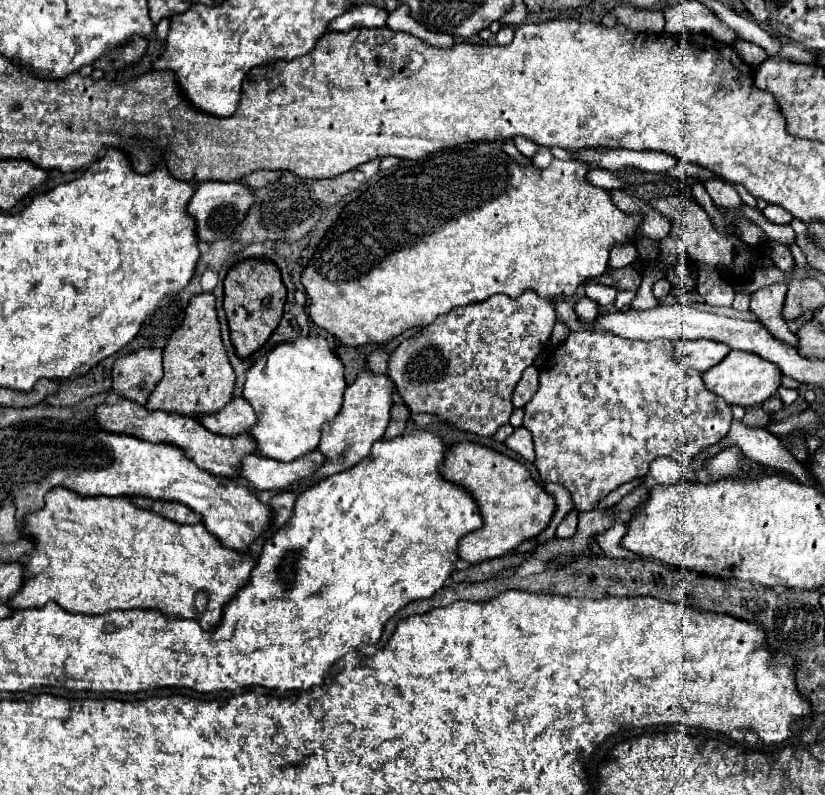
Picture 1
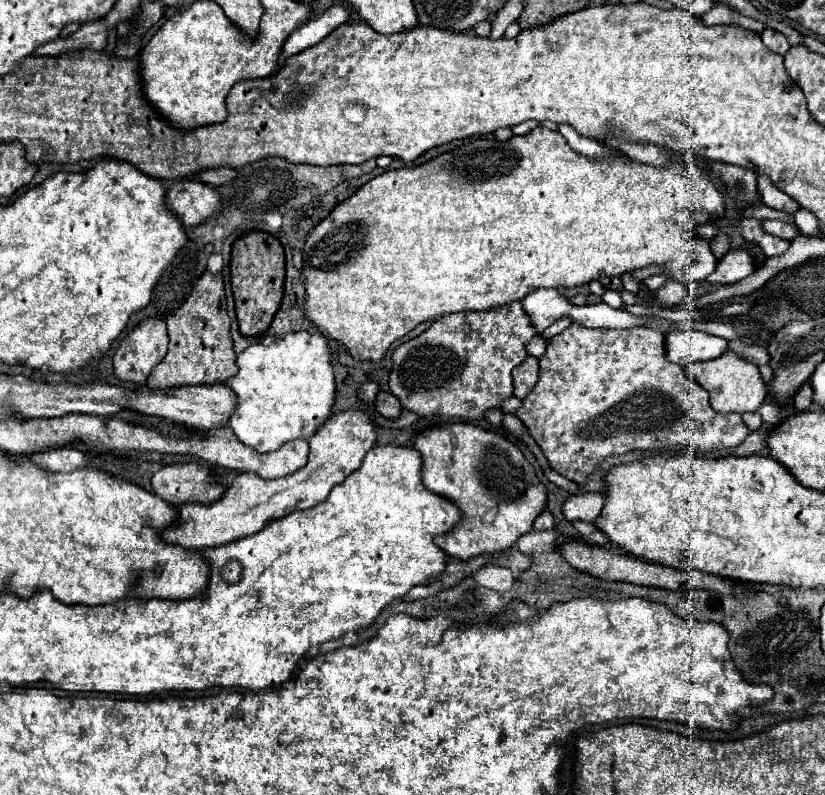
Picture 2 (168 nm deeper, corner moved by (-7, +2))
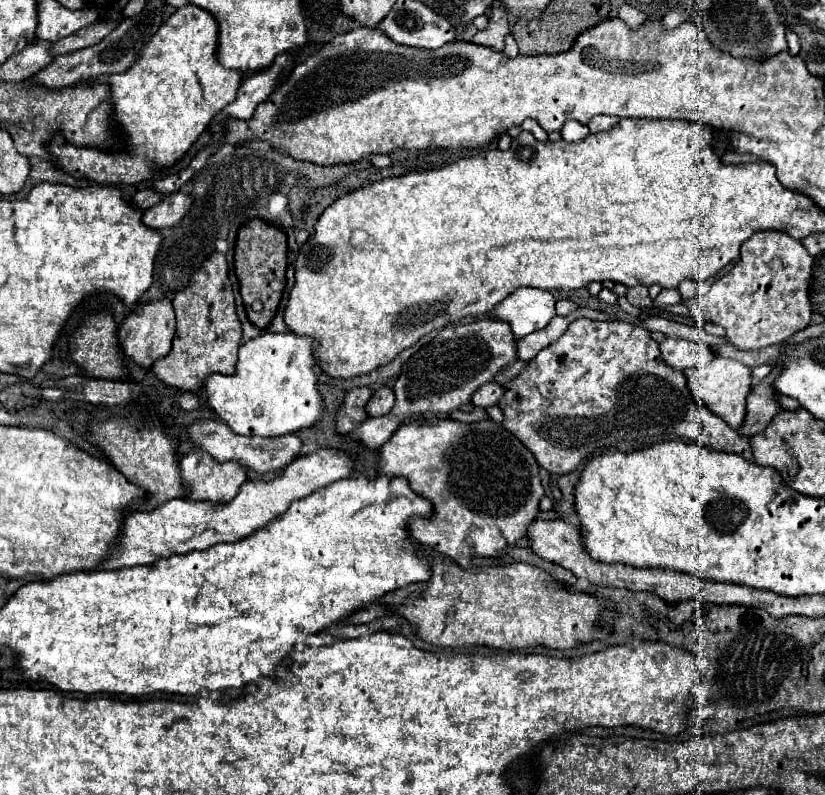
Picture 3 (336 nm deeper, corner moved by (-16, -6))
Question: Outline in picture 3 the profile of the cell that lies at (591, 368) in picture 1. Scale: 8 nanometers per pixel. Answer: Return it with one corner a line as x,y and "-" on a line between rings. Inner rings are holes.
574,319
566,333
556,341
552,343
550,347
542,349
530,363
528,367
524,369
524,373
510,381
508,387
506,387
506,393
504,393
504,399
500,401
500,409
504,411
504,427
516,435
536,457
536,461
550,473
554,475
568,475
576,469
580,469
592,455
596,455
596,451
600,447
616,447
620,441
636,441
636,443
648,443
652,439
662,439
666,441
668,437
670,439
686,439
686,441
694,441
694,443
700,443
708,449
714,449
714,451
726,451
726,453
736,453
736,455
742,455
744,459
752,459
752,447
750,447
750,441
748,437
740,437
740,433
732,427
728,427
716,413
712,413
710,409
706,409
696,397
692,397
692,391
688,389
686,385
686,377
682,371
676,371
672,367
668,367
660,355
660,347
658,343
650,337
650,331
644,329
644,327
638,327
638,325
630,325
630,323
624,323
624,321
592,321
592,319

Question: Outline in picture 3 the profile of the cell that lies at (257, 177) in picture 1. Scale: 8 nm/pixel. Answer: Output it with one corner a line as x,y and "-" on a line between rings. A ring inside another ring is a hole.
142,189
142,191
138,191
136,195
134,195
134,205
140,205
142,209
148,209
148,205
152,207
152,203
156,203
156,201
160,201
162,197
166,197
164,193
158,193
158,191
154,191
154,189

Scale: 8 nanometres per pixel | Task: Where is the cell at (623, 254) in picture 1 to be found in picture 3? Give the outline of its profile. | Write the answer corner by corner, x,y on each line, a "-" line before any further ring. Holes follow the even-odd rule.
662,289
662,293
660,293
656,299
652,299
652,305
654,305
656,309
668,307
668,305
676,305
676,303
680,303
680,293
678,289

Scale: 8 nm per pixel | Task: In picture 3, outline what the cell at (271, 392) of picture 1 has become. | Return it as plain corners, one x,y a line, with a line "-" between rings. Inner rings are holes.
262,333
240,345
236,375
212,375
204,389
214,413
236,435
282,437
318,425
326,405
318,391
316,341
296,333

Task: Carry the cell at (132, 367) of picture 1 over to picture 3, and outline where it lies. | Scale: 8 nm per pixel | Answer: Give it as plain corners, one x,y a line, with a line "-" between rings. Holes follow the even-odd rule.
164,299
164,301
152,301
146,305
138,305
136,311
120,327
118,339
120,339
122,351
128,361
136,363
142,369
150,369
158,359
164,359
170,353
174,333
176,333
174,309
172,309
172,303

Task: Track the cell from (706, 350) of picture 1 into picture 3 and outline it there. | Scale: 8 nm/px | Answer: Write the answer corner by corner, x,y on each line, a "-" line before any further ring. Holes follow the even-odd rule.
664,339
660,343
660,351
664,361
674,369
688,369
688,367
702,367
714,359
712,349
702,343
686,341
686,339

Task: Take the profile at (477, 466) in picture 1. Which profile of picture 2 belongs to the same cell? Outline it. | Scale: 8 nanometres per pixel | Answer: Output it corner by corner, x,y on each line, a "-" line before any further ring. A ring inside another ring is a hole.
471,423
435,425
435,427
429,427
421,433
417,433
411,441
413,441
413,449
417,449
421,453
423,485
429,491
449,499
461,511
459,523
449,533
435,537
435,543
449,557
467,561
477,555
501,553
501,551
509,549
521,535
525,535
533,529
535,517
545,509
547,495
545,495
545,487
541,485
541,481
535,475
533,465
525,459
519,445
515,445
513,441
509,441
507,437
503,437
495,431
487,431
487,429
471,425

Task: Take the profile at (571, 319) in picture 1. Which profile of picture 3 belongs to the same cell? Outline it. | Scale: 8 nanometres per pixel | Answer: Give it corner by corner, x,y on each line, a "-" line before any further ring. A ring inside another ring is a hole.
532,287
518,289
504,303
500,303
490,315
512,325
516,337
526,337
538,329
544,329
556,317
556,299
550,291

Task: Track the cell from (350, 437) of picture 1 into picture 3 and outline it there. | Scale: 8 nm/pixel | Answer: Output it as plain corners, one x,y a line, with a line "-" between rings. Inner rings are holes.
320,447
310,455
298,457
298,461
288,465
288,469
284,469
272,481
246,481
240,487
240,493
230,503
170,499
152,511
136,511
134,515
128,515
128,521
124,523
124,545
120,545
120,555
116,553
116,561
108,561
108,565
104,565
102,569
150,565
164,557
202,551
218,543
242,541
252,533
266,529
274,519
282,517
294,501
300,501
316,493
318,489
350,477
354,469
354,455
348,455
342,449

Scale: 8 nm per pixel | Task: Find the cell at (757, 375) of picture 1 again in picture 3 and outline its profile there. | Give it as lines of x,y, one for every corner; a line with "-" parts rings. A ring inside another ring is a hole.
714,357
710,365
686,369
684,375
686,375
690,391
694,393
696,399
700,399
700,403
704,407
708,407
716,415
720,415
734,429
738,429
744,423
746,397
750,395
750,387
752,387
752,371
748,367
744,367
742,363
732,361
732,359

